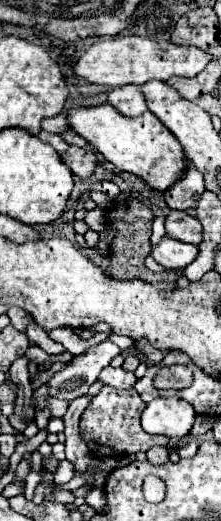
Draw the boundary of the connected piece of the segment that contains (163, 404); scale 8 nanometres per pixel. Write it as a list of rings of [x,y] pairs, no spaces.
[[[155,398],[147,404],[141,416],[141,426],[149,434],[167,438],[183,438],[195,422],[195,410],[181,398]]]

